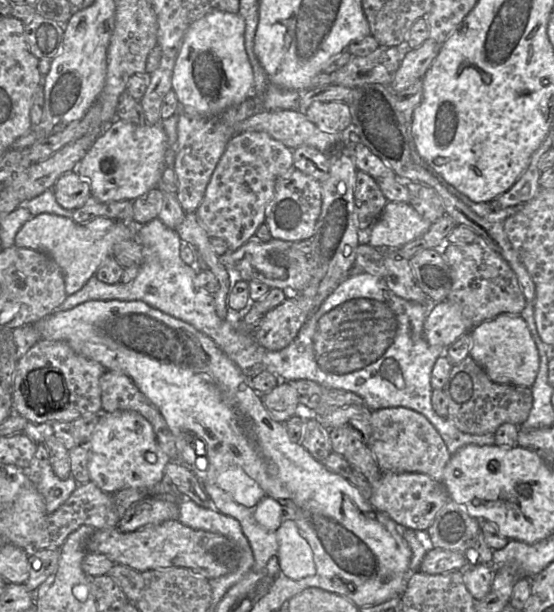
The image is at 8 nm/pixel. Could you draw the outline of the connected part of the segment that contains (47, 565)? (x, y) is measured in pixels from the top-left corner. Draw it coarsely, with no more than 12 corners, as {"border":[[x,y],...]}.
{"border":[[60,549],[29,553],[26,587],[35,593],[56,573]]}

